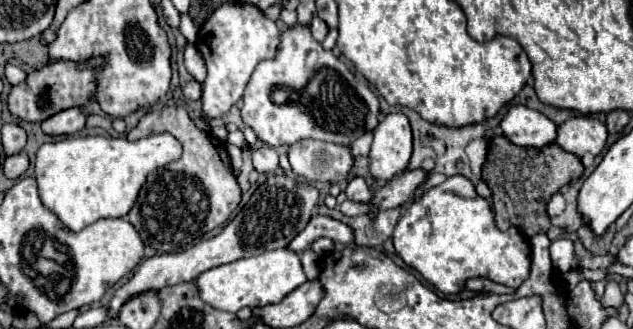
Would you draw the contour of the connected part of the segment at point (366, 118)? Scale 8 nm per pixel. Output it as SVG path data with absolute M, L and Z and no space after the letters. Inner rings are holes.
M294 24L286 32L280 34L280 46L272 60L264 60L256 66L246 92L242 106L242 120L246 126L254 128L258 140L264 144L278 148L282 144L294 144L304 138L326 140L334 144L352 144L364 132L372 132L378 126L380 102L376 94L370 90L366 82L360 82L356 74L330 50L324 50L320 42L316 42L310 34L310 26ZM318 78L312 92L312 114L300 102L288 100L284 104L274 104L270 94L274 88L288 88L292 92L300 92L306 84Z

